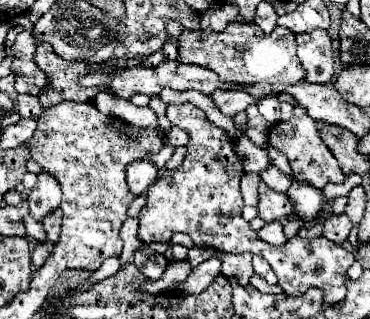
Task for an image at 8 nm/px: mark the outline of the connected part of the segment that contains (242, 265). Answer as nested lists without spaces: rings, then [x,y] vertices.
[[[216,252],[216,256],[222,258],[222,274],[228,280],[234,278],[242,286],[250,284],[252,254],[224,254],[224,252]]]

